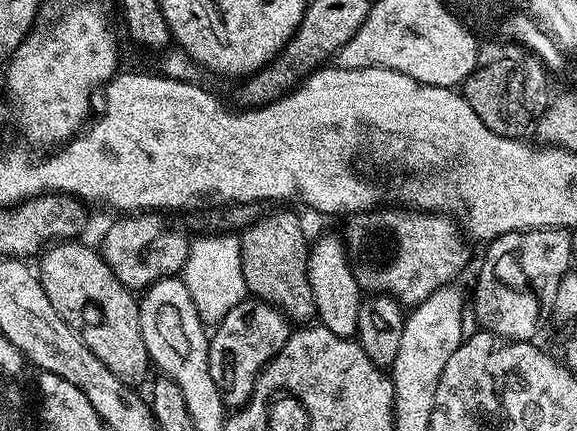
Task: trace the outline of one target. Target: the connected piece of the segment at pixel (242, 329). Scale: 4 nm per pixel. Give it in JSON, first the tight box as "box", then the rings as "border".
{"box":[207,296,290,408],"border":[[[248,296],[237,306],[230,308],[230,312],[226,312],[226,316],[215,323],[213,330],[216,331],[211,331],[210,337],[207,339],[209,374],[220,390],[224,402],[229,407],[238,408],[252,394],[256,378],[264,369],[265,363],[280,350],[280,345],[288,338],[290,322],[277,307],[270,305],[269,302],[261,302],[255,297]]]}

